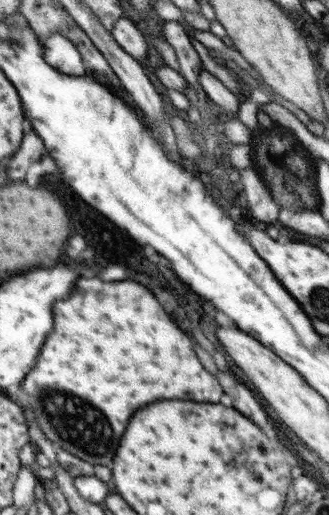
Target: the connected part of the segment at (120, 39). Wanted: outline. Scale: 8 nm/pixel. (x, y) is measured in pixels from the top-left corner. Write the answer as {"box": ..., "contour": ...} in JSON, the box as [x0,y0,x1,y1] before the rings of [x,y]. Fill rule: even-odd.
{"box":[111,17,149,60],"contour":[[[121,17],[117,22],[113,31],[111,32],[117,44],[128,52],[135,60],[146,60],[149,54],[149,44],[145,36],[131,20]]]}

